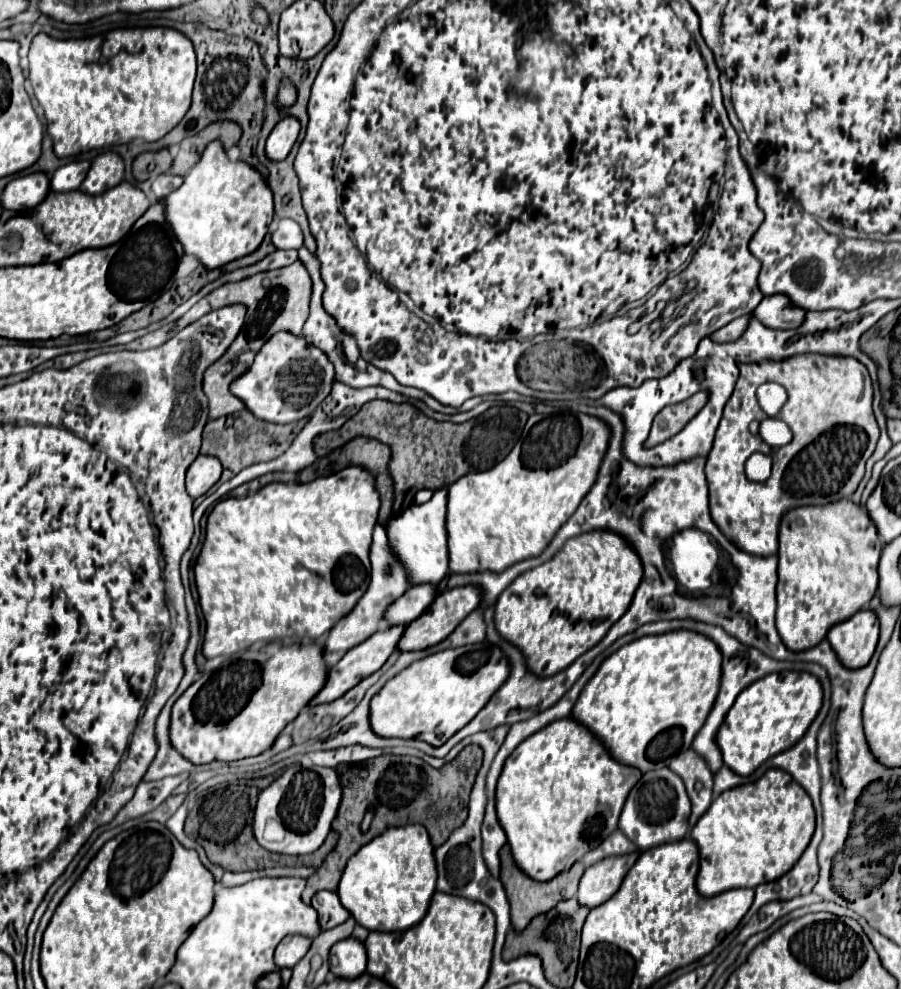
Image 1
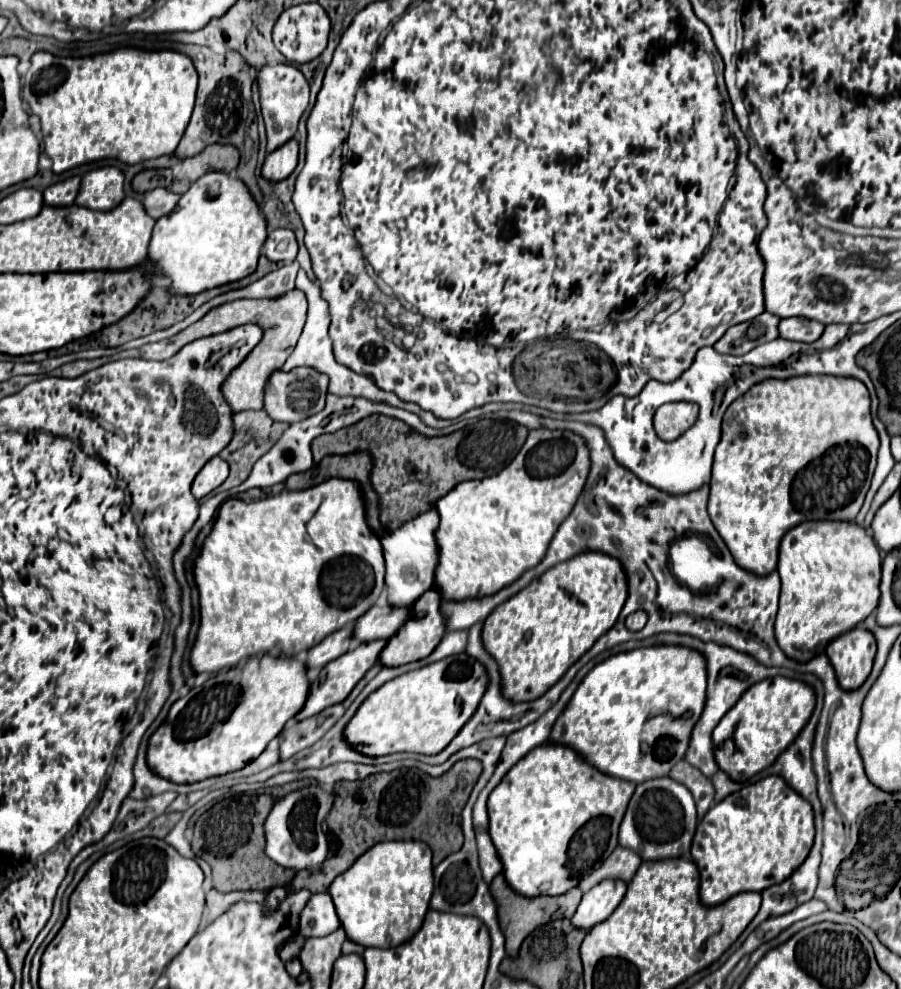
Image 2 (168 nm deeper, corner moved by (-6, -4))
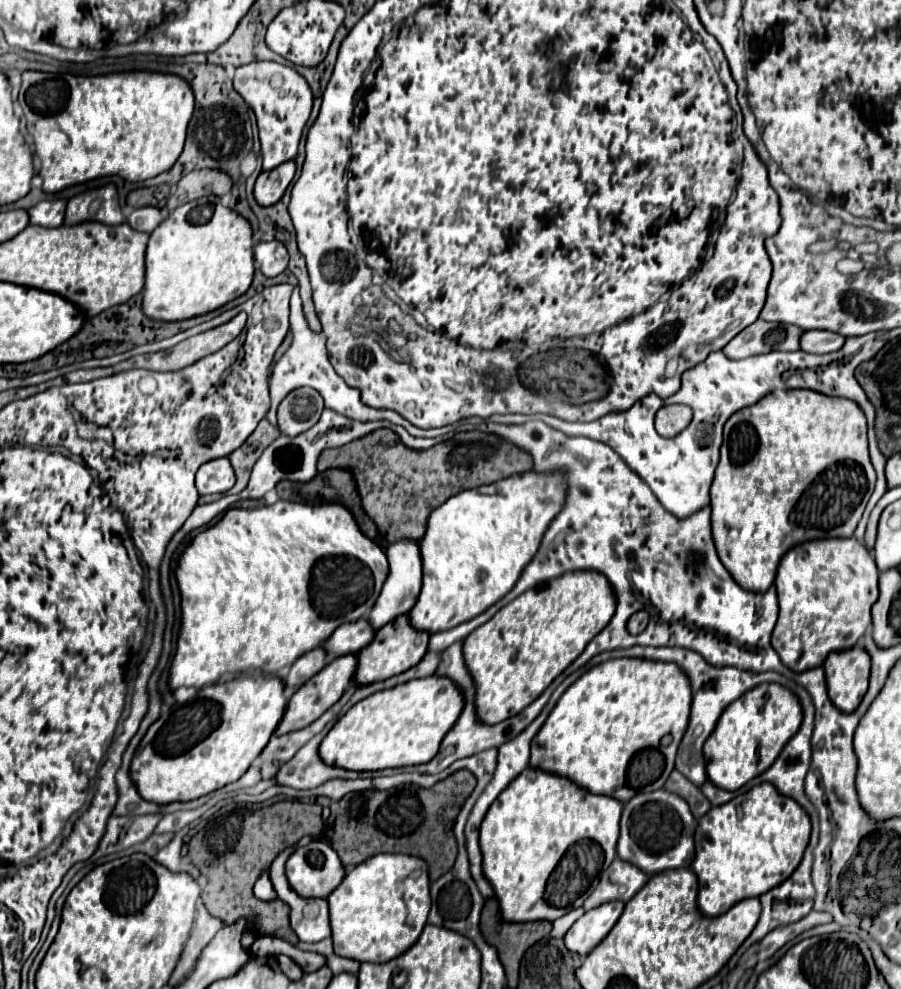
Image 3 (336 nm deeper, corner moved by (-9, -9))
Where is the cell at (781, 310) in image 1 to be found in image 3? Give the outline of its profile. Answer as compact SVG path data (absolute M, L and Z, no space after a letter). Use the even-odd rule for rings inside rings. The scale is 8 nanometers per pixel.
M807 331L801 337L801 349L807 353L833 353L839 351L843 347L845 339L835 335L835 333L827 333L827 331Z

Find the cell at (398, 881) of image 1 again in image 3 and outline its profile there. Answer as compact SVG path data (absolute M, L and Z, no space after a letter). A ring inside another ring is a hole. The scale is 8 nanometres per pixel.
M379 853L351 869L327 903L335 955L359 963L387 963L405 953L425 927L431 907L427 865L419 857Z

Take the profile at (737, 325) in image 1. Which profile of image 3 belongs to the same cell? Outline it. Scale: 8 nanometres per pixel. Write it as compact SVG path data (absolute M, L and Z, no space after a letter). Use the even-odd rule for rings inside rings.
M755 321L747 329L743 329L737 337L733 337L723 353L731 359L745 359L751 355L771 353L771 351L797 351L799 339L805 331L797 325L787 323L767 323Z

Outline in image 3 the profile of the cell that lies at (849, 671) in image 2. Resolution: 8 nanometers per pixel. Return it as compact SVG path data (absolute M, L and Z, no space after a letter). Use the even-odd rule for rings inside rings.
M853 647L843 653L831 653L823 663L827 679L827 695L831 703L843 711L853 713L869 685L871 659L863 647Z

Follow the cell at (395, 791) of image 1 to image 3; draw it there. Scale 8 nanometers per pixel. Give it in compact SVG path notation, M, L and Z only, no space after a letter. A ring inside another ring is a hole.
M457 771L431 789L417 785L399 785L389 791L349 793L331 805L331 817L325 823L325 839L339 853L345 867L355 867L377 853L405 853L421 857L429 865L429 881L447 873L457 857L453 823L463 801L475 789L471 771Z

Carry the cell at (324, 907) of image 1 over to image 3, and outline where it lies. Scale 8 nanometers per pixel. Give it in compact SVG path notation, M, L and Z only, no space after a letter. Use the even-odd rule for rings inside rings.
M291 849L281 851L281 855L275 857L271 863L271 883L281 901L285 901L291 911L289 911L289 921L291 929L299 933L299 941L305 943L317 943L325 937L329 937L329 905L325 899L303 899L299 897L289 885L285 877L285 861L293 853Z

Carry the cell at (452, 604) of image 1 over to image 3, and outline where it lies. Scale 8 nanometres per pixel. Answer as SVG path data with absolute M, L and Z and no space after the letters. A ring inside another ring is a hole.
M407 615L397 617L395 621L377 629L371 643L357 653L357 667L355 667L353 679L359 685L371 685L375 681L385 681L387 677L393 677L411 669L425 655L427 641L429 641L429 635L425 631L415 631L407 621Z

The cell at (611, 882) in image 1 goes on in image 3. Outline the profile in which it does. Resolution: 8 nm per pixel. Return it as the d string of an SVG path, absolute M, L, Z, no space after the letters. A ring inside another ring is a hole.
M611 901L607 905L601 905L599 909L587 911L565 933L565 947L581 957L589 955L613 929L613 925L623 913L623 907L625 907L623 901Z

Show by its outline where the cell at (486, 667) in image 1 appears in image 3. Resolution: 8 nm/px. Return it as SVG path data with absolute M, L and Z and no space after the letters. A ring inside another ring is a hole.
M433 675L373 693L333 725L319 745L319 759L347 771L381 771L427 763L439 751L439 741L459 717L459 709L463 709L463 695L451 681Z

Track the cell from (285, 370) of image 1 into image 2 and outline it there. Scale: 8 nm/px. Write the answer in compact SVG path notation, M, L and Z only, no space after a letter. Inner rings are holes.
M300 366L290 372L284 372L278 368L268 378L268 384L264 390L264 410L276 422L294 424L294 422L306 420L308 416L314 416L316 412L320 412L324 408L326 394L328 394L328 376L318 372L316 368Z

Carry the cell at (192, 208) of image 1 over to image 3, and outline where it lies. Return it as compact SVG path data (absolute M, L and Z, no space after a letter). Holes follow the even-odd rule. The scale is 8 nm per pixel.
M201 197L171 211L149 235L143 315L151 321L183 321L211 313L243 295L255 271L251 235L249 221L223 207L219 197Z

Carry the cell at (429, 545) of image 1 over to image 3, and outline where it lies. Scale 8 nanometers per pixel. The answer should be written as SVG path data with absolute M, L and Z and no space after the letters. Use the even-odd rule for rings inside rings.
M399 541L399 545L389 545L387 559L389 559L389 577L383 583L381 595L377 597L371 613L367 615L367 621L369 625L373 625L373 629L379 629L387 625L387 621L405 615L411 609L411 605L415 605L415 597L419 597L421 589L421 557L419 557L419 545L415 541Z

